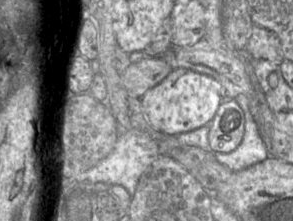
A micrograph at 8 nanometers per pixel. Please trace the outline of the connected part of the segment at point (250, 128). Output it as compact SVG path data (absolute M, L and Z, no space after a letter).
M240 94L235 100L245 113L243 140L232 152L214 152L216 159L233 172L249 168L270 156L268 148L261 137L259 127L251 115L248 97Z

